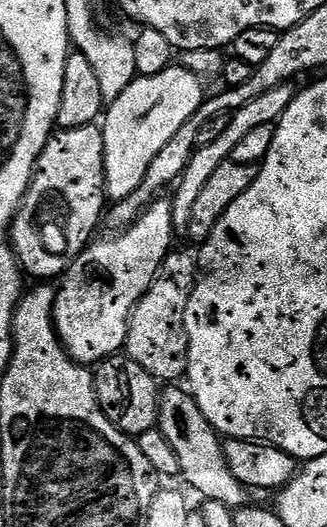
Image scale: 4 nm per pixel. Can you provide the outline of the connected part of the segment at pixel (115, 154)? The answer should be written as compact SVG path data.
M171 64L156 76L135 77L134 82L105 107L100 125L104 136L107 199L119 202L140 188L148 164L156 160L157 154L172 141L172 136L176 136L176 131L192 117L192 112L200 108L204 101L202 86L203 79L197 74L181 64Z

